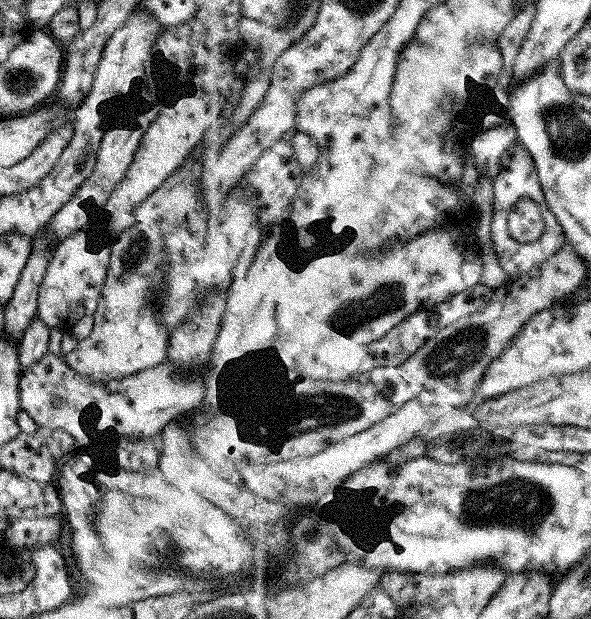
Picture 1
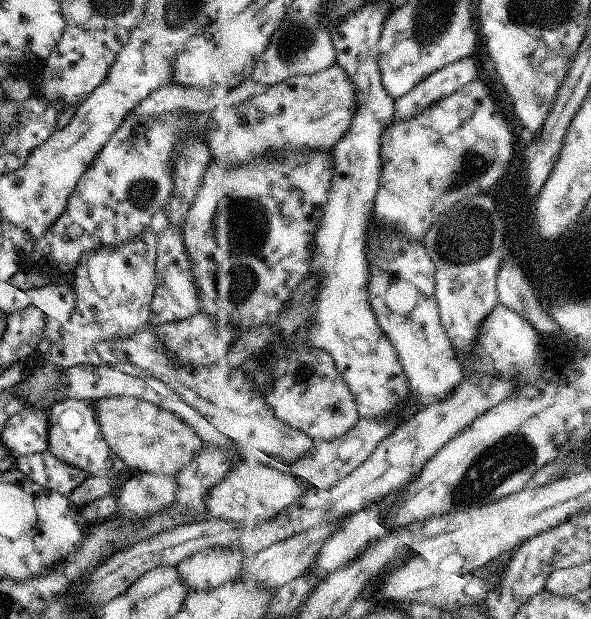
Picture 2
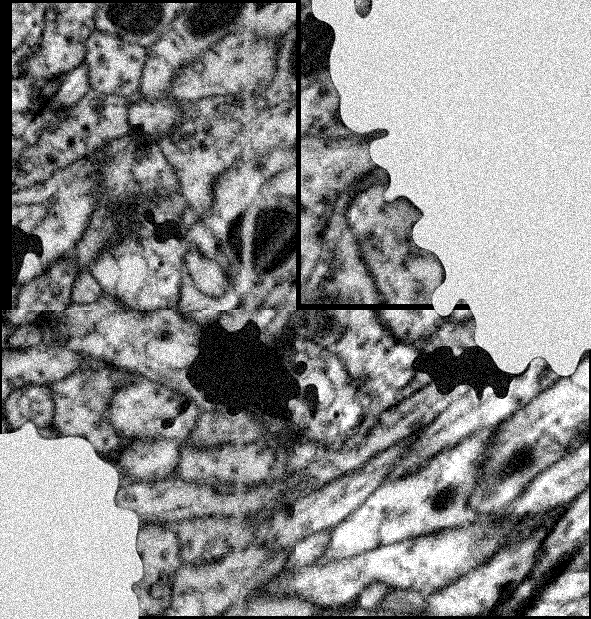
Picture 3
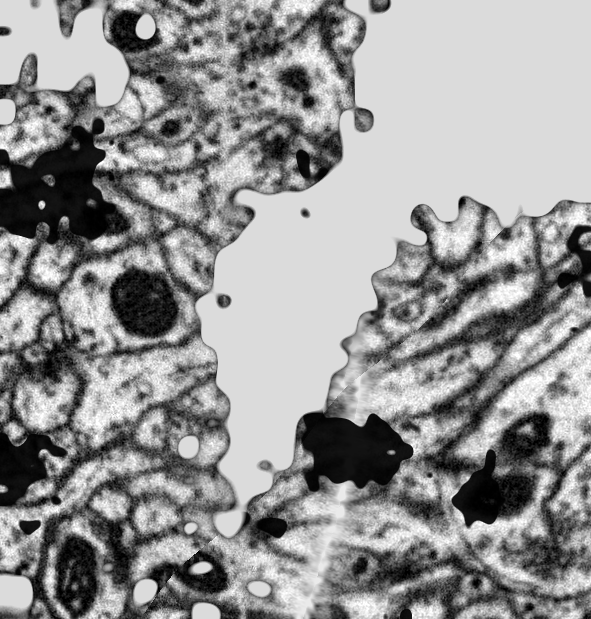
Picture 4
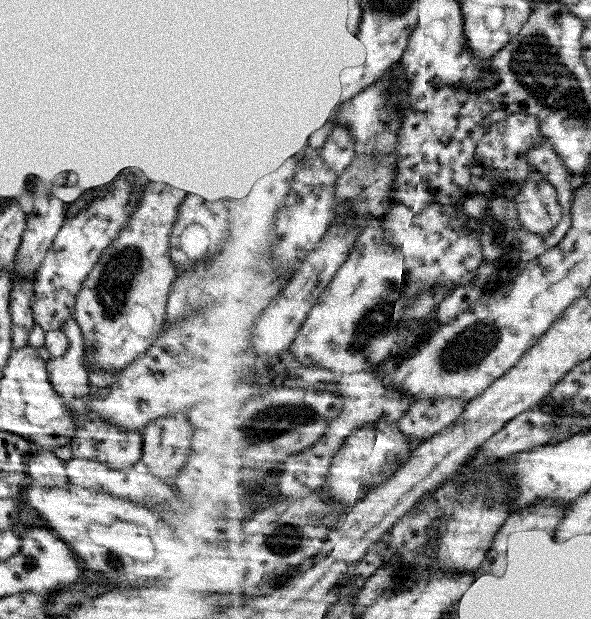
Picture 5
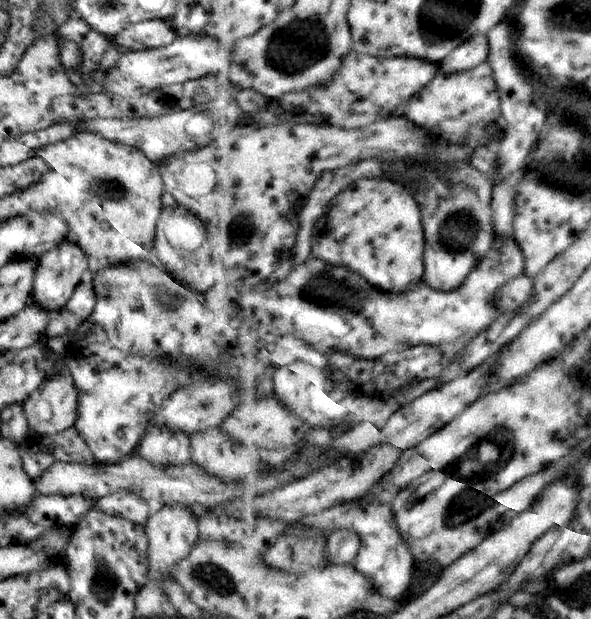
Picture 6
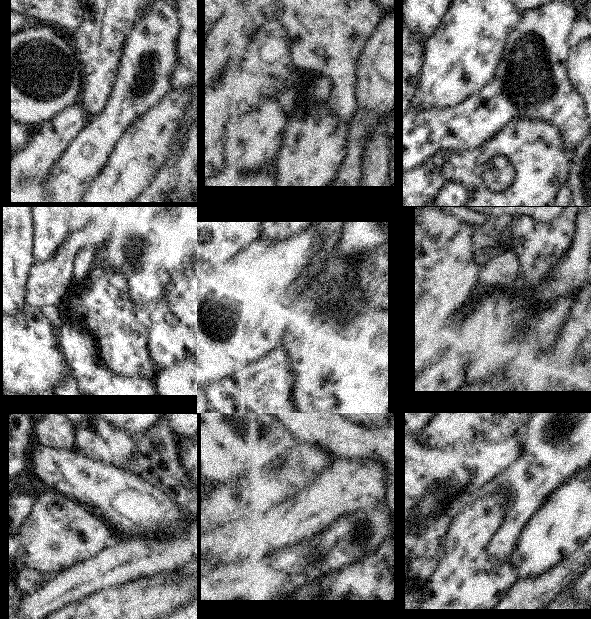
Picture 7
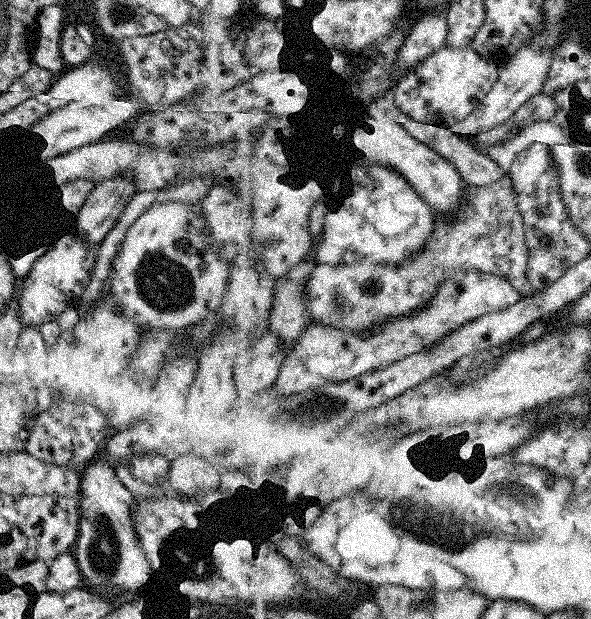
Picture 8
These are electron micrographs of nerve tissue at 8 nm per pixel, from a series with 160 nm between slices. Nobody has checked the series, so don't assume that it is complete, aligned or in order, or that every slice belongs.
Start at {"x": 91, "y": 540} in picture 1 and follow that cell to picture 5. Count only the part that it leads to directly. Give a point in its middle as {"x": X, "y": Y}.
{"x": 43, "y": 468}

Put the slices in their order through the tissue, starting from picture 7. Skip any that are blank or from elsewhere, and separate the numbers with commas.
7, 5, 1, 8, 4, 6, 3, 2

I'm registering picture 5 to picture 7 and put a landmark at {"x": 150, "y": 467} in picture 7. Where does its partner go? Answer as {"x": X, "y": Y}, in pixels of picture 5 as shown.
{"x": 126, "y": 489}

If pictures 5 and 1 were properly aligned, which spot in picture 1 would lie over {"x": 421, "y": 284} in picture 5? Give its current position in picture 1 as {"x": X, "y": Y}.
{"x": 406, "y": 293}

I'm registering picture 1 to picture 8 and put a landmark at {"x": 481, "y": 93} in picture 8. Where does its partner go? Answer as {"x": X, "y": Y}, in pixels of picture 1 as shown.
{"x": 492, "y": 79}

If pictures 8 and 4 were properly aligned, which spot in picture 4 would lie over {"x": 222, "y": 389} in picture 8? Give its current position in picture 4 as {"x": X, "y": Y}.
{"x": 203, "y": 406}

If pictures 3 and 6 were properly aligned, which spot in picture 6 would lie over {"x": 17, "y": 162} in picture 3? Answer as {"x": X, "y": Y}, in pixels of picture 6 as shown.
{"x": 19, "y": 168}

